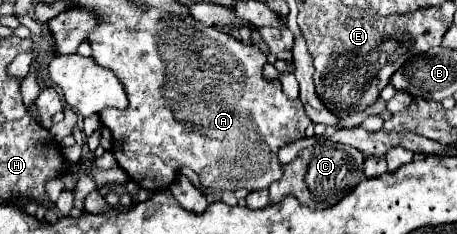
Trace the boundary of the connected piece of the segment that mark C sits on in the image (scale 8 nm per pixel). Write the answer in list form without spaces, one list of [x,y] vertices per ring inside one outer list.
[[[324,140],[324,144],[310,146],[298,154],[298,158],[290,164],[284,164],[284,178],[280,182],[272,182],[270,190],[270,204],[278,204],[284,196],[292,194],[298,198],[298,202],[316,208],[330,208],[336,202],[340,202],[344,196],[348,196],[364,178],[364,156],[360,150],[338,144],[332,140]]]

